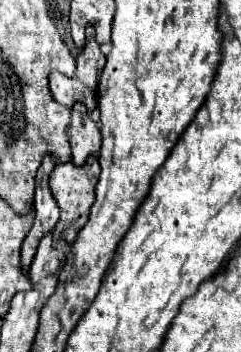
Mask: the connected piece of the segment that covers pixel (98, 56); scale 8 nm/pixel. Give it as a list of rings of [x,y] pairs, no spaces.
[[[87,34],[85,48],[77,56],[75,74],[61,76],[61,72],[49,74],[49,88],[53,98],[65,106],[73,106],[75,102],[83,102],[89,112],[97,106],[97,84],[101,78],[101,70],[105,66],[105,56],[95,42],[95,34]]]

